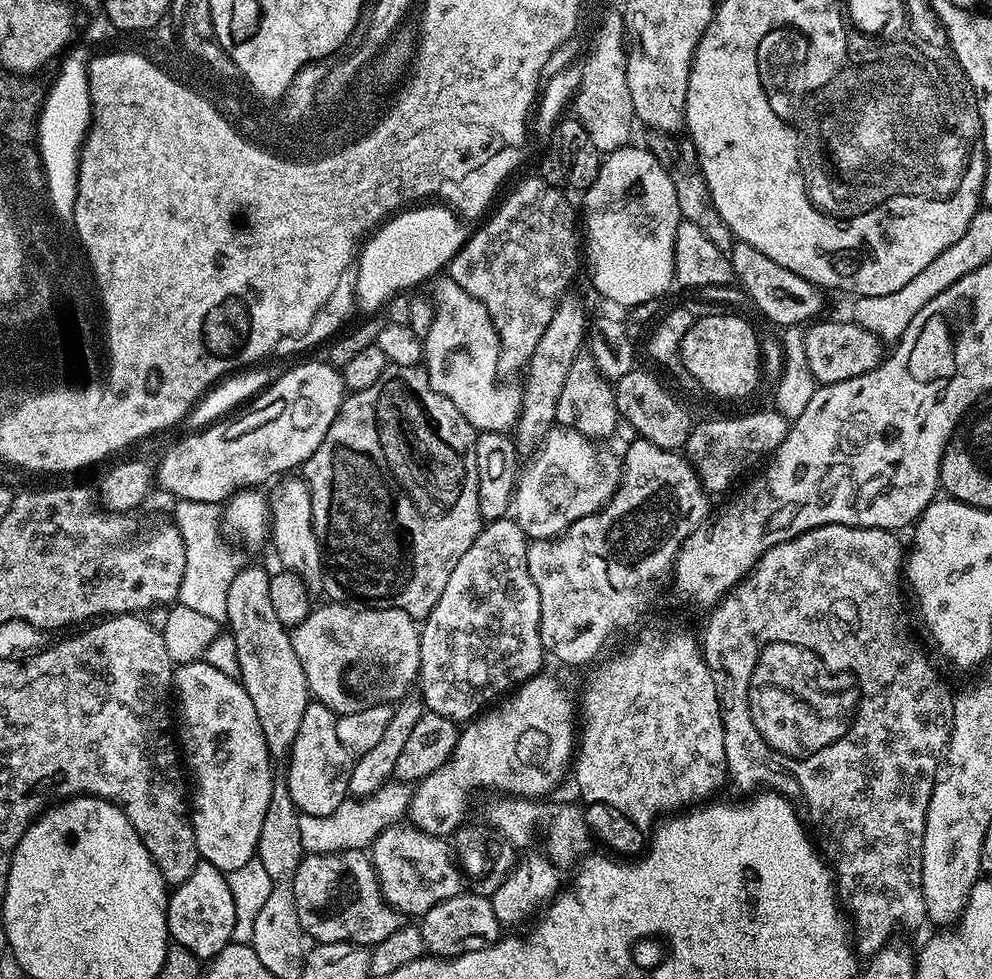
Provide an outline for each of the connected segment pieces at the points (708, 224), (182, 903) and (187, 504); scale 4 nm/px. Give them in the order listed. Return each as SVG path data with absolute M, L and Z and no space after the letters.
M651 130L643 134L645 135L643 143L656 159L657 165L668 171L668 177L672 180L672 193L676 195L679 215L685 220L694 222L694 226L698 226L698 230L702 230L702 234L706 234L706 238L714 242L714 246L725 250L731 249L734 237L716 207L712 205L712 195L708 193L708 183L703 170L700 169L700 160L696 156L696 147L693 146L691 139L676 140L680 138L673 138L671 133Z
M203 862L194 866L194 872L186 882L175 885L171 889L168 898L168 935L175 943L186 946L201 962L211 961L223 948L233 943L232 934L234 932L235 910L234 899L228 885L228 877L214 867L213 864Z
M176 500L173 523L182 534L186 548L182 585L179 586L179 603L205 616L215 617L216 607L229 596L230 584L244 566L241 556L222 537L223 509L219 505L193 500Z

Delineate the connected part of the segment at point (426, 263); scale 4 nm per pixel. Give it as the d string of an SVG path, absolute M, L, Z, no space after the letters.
M422 205L420 208L405 209L382 225L379 225L363 243L358 257L356 304L366 314L379 313L384 304L398 294L418 285L426 278L435 277L439 269L445 269L453 257L460 252L462 245L471 235L471 227L455 211L445 205Z

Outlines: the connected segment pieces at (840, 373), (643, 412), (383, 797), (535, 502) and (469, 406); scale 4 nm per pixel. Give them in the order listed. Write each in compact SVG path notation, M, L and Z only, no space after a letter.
M817 319L804 328L807 365L817 385L837 384L850 378L858 378L863 372L874 370L884 363L886 344L870 330L864 329L851 319Z
M634 370L615 381L616 408L620 412L621 421L632 426L639 439L654 442L654 446L683 449L692 433L694 420L688 417L687 410L664 389L664 384L658 377L640 371Z
M389 782L384 784L378 791L367 798L349 798L334 810L334 814L325 816L306 816L301 815L301 842L304 852L311 854L314 852L349 852L355 848L364 850L371 846L391 824L399 824L408 815L408 803L412 801L413 789L404 782Z
M556 426L549 431L543 444L535 449L536 457L529 462L528 469L525 472L523 469L516 487L514 519L527 537L532 540L550 540L563 536L564 531L571 524L599 512L607 504L608 499L616 493L616 488L620 485L622 460L617 453L615 456L610 449L604 447L608 446L586 438L569 428Z
M451 278L437 279L430 291L434 322L422 337L424 342L423 367L428 373L430 386L438 390L480 432L511 433L520 416L521 389L512 384L500 384L500 339L490 314L478 298L471 296Z

